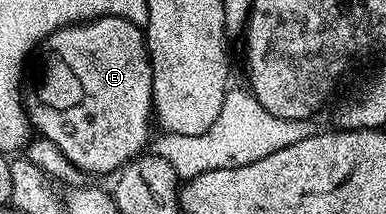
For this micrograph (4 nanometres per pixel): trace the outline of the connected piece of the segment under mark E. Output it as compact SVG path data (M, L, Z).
M96 17L92 21L65 25L48 34L42 40L41 53L38 74L24 93L26 116L31 126L37 132L39 129L76 168L86 173L117 174L152 141L153 71L145 32L123 17Z

